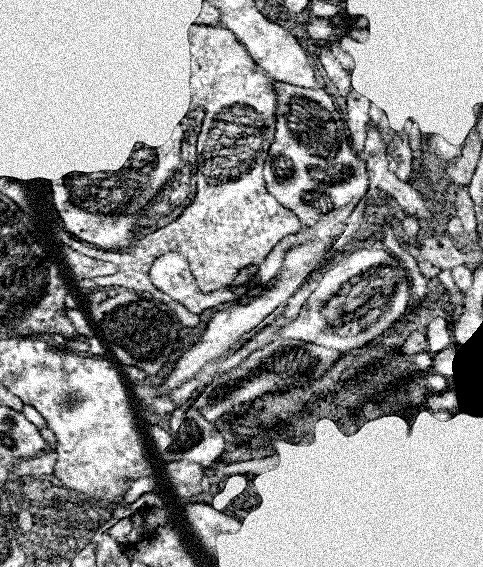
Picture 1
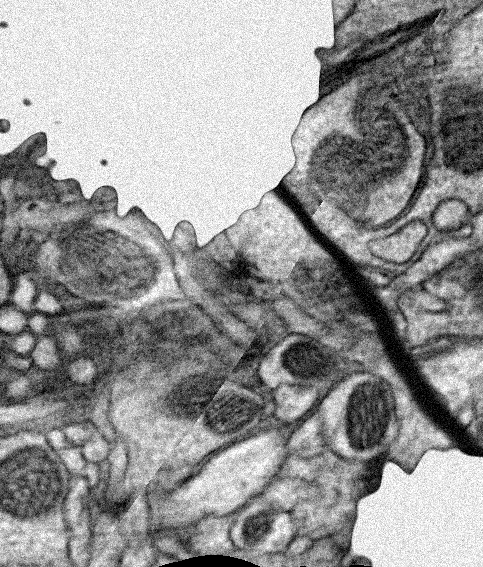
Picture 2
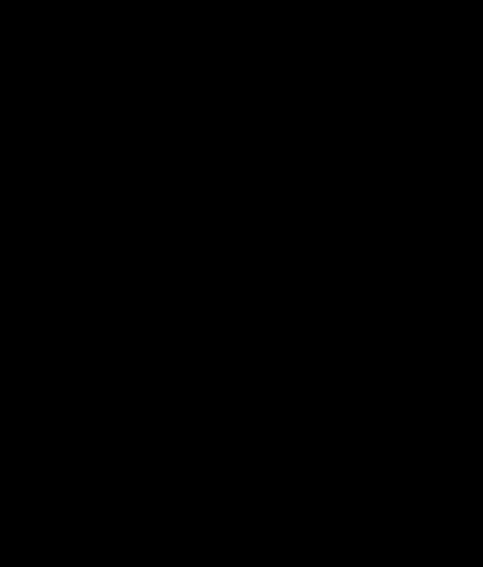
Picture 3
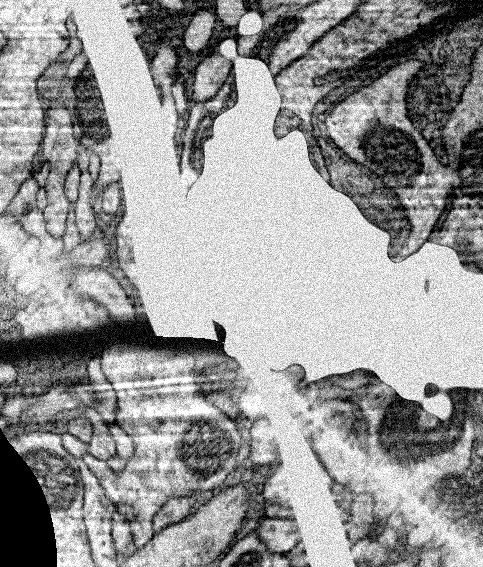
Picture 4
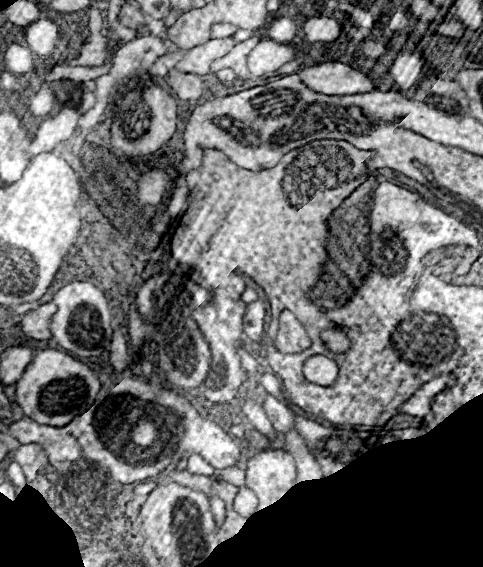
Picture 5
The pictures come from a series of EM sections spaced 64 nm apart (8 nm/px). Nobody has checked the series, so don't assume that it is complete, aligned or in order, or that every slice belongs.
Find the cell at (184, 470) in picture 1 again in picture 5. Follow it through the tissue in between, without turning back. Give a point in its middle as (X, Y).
(34, 324)

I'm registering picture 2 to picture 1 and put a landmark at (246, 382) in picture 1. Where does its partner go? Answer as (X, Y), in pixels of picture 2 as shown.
(217, 348)

